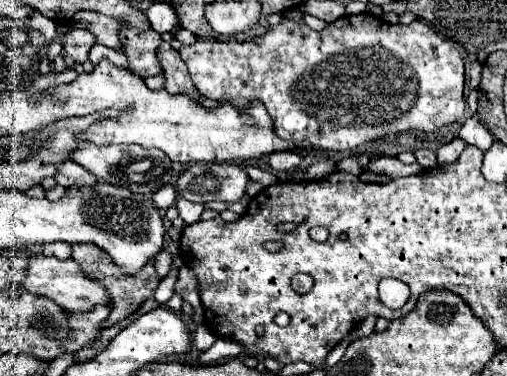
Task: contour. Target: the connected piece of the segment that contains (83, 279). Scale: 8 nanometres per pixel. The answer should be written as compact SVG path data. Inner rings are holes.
M31 255L29 267L27 267L27 279L25 279L25 289L53 299L59 303L63 309L75 313L75 311L89 311L93 305L107 305L109 303L109 293L101 289L101 281L89 277L87 273L81 271L81 267L73 259L57 259L57 257L47 257L47 255Z

